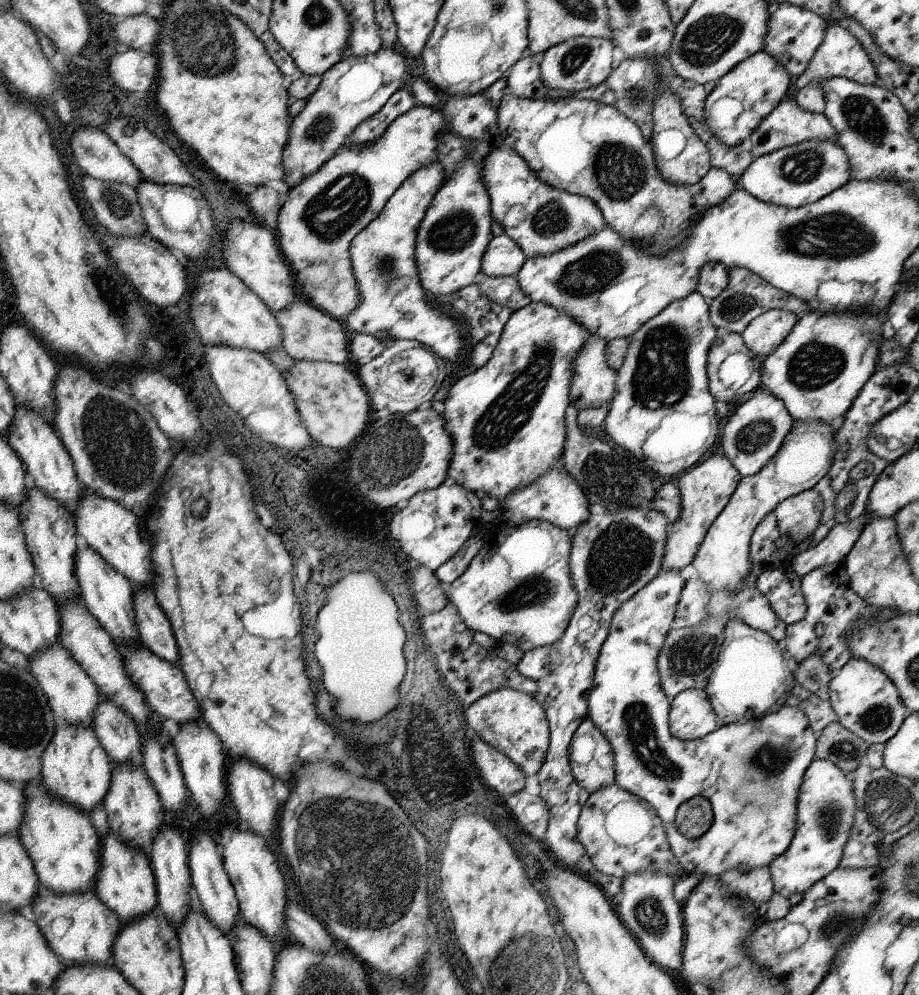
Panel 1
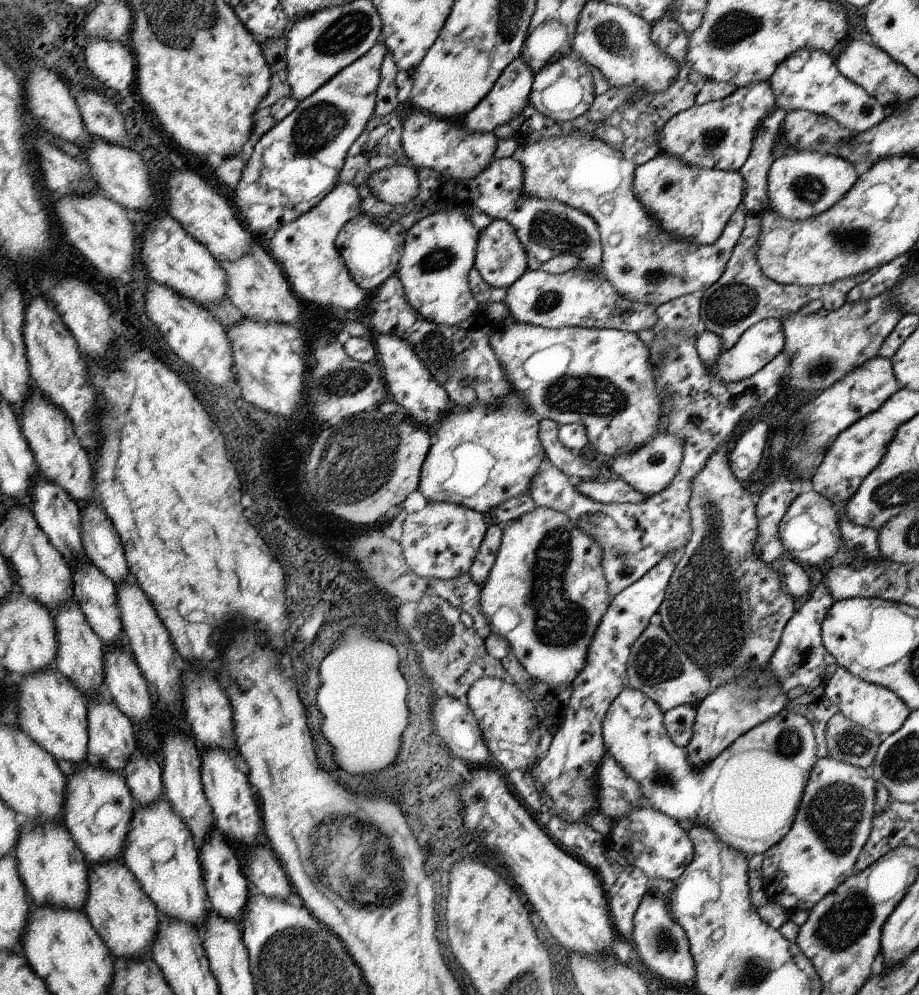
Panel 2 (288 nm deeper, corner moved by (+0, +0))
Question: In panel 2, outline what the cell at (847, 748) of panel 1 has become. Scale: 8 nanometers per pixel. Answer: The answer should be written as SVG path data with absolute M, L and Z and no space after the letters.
M839 712L833 714L825 726L829 758L853 764L863 770L875 762L875 754L883 738L885 736L879 736L865 726L859 726Z

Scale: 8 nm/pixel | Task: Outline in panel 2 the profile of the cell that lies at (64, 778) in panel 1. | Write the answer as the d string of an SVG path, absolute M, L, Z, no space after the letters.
M53 664L45 672L33 676L23 676L17 684L19 698L19 728L33 738L41 748L45 748L55 760L67 760L73 766L87 760L89 730L87 730L87 704L85 694L81 694L67 676L63 676Z

